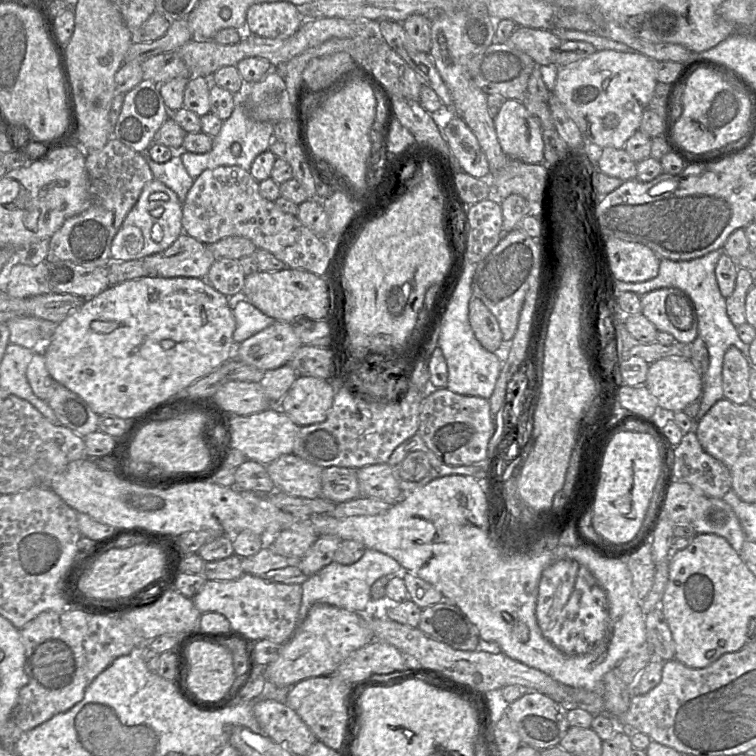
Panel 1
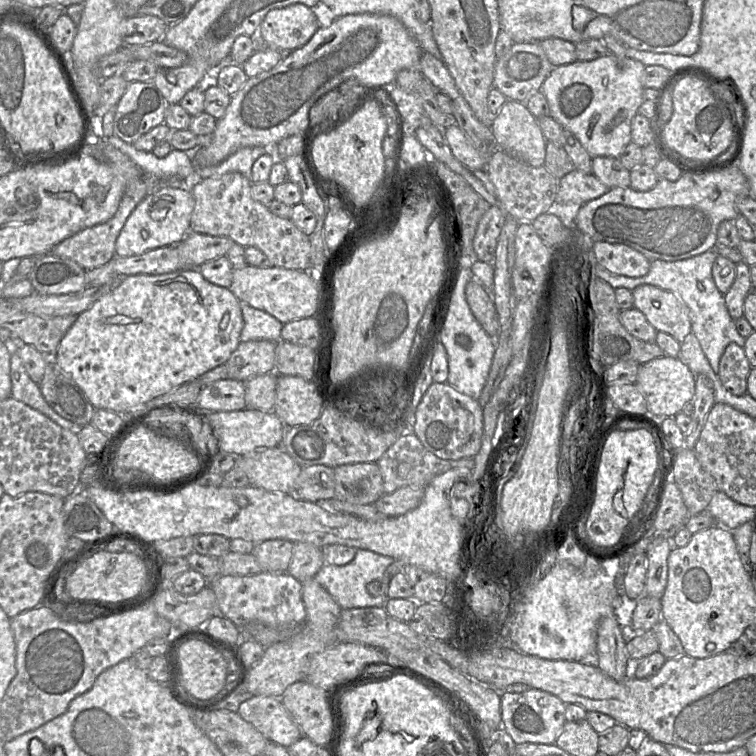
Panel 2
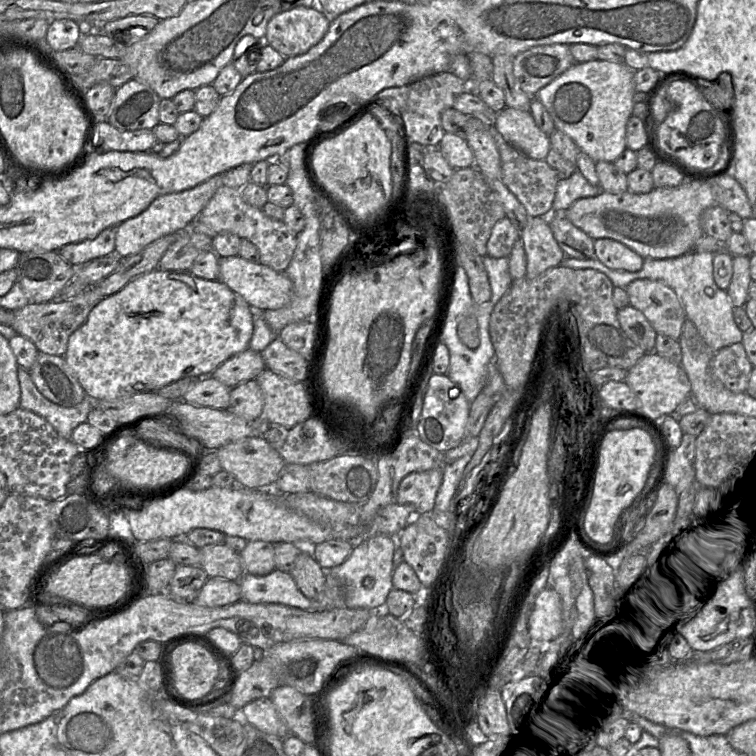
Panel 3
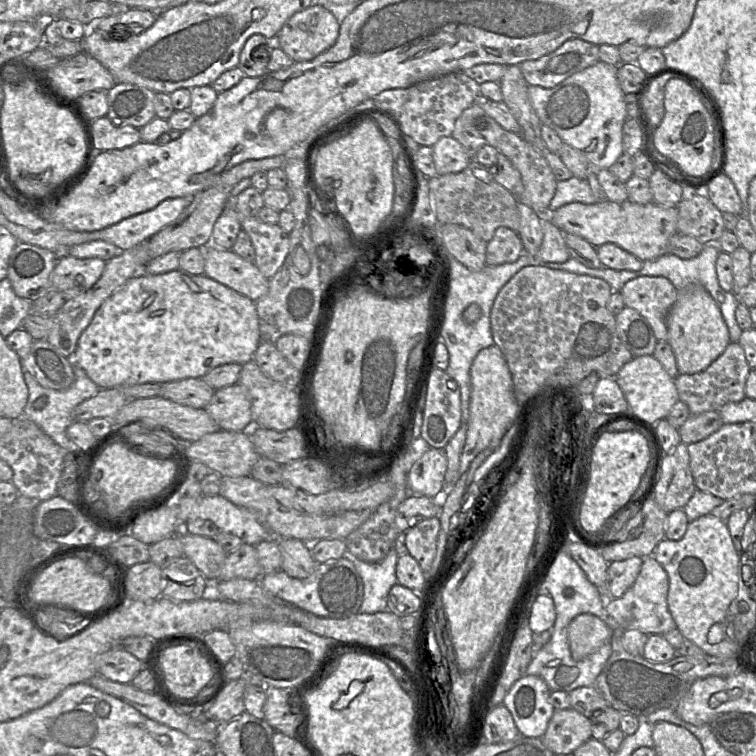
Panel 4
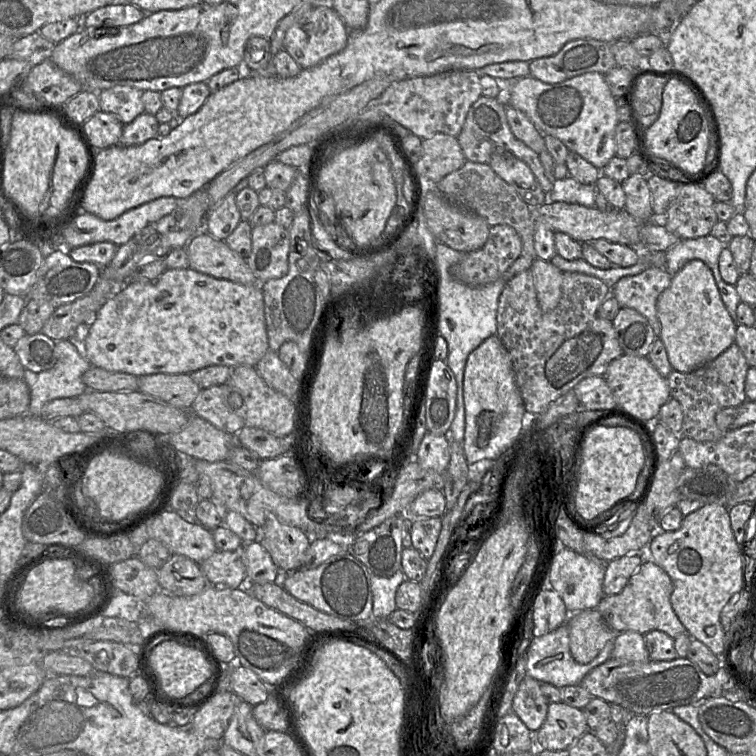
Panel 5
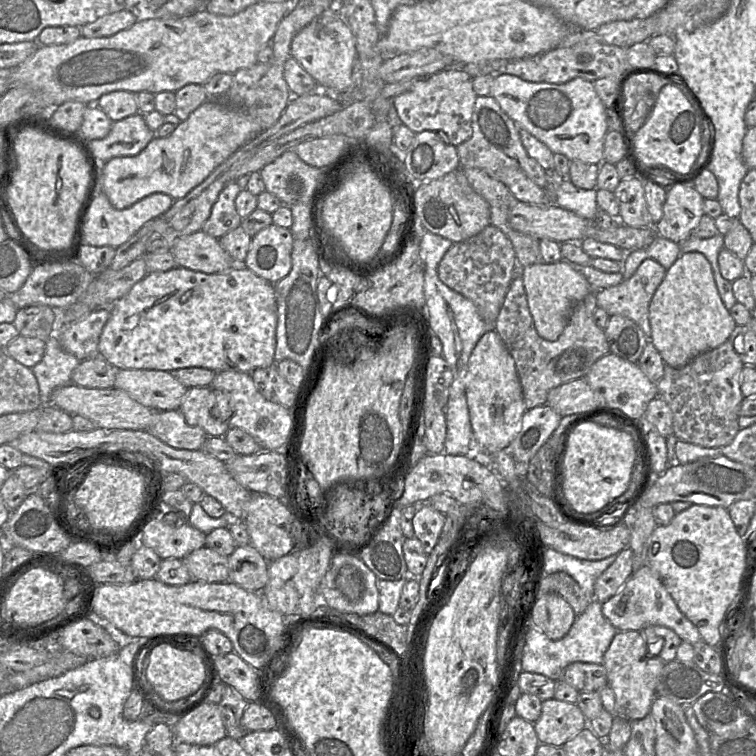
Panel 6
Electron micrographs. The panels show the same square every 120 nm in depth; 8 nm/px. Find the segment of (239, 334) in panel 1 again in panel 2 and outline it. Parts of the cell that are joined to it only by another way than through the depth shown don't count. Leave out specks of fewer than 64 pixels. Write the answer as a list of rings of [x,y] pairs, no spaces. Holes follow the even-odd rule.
[[[240,301],[243,316],[243,329],[240,342],[252,340],[270,340],[278,342],[281,339],[283,324],[265,311],[258,310],[244,301]]]

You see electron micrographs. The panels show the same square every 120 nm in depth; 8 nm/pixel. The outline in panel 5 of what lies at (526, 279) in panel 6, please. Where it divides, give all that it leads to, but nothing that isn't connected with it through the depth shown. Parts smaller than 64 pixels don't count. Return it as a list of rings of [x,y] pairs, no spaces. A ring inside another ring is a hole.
[[[536,258],[531,265],[537,299],[544,312],[552,311],[559,303],[563,272],[550,261]]]

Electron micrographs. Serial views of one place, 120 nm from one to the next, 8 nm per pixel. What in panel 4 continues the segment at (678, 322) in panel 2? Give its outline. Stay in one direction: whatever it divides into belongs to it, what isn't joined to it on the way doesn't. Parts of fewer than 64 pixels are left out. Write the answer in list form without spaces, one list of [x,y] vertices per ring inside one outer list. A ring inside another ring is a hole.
[[[640,276],[626,282],[619,292],[625,306],[635,309],[649,322],[657,341],[667,341],[668,314],[678,298],[678,290],[673,283],[663,276]]]

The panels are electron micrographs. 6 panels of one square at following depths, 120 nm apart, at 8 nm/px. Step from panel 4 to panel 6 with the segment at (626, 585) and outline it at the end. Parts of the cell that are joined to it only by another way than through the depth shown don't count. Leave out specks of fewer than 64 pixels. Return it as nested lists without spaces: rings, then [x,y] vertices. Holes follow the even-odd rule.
[[[629,547],[618,553],[615,561],[598,577],[594,599],[604,603],[614,596],[633,573],[633,553]]]

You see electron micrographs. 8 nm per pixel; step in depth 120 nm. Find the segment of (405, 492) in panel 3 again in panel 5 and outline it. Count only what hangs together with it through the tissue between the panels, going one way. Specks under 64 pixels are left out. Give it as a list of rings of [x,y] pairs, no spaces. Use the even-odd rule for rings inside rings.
[[[427,431],[417,451],[418,463],[424,468],[445,472],[449,460],[449,441],[446,436]]]

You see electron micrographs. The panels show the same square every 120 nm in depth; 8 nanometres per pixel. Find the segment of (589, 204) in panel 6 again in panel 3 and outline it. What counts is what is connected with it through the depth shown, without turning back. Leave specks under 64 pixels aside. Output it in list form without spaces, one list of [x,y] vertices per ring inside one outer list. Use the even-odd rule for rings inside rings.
[[[576,170],[569,178],[559,180],[552,204],[552,212],[567,210],[576,200],[592,198],[603,191],[600,186],[594,186]]]

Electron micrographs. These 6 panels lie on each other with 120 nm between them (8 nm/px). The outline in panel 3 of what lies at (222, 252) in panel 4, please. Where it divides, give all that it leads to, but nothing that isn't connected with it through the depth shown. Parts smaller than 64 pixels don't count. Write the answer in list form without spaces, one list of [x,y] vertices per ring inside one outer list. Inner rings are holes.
[[[239,255],[219,258],[219,280],[240,294],[254,309],[280,309],[290,302],[293,294],[293,283],[285,273],[250,262]]]

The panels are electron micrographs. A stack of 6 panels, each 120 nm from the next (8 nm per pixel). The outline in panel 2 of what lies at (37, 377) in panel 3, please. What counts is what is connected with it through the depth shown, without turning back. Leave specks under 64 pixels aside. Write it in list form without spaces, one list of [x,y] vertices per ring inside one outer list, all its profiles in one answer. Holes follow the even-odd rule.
[[[51,359],[39,388],[46,402],[61,417],[80,428],[90,424],[95,408],[82,389]]]

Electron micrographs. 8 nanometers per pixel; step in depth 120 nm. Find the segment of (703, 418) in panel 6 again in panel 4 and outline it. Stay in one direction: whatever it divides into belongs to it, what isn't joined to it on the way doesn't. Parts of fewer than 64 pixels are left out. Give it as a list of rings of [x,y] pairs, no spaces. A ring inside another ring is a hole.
[[[730,342],[723,353],[704,371],[695,374],[679,374],[674,383],[679,400],[689,408],[691,415],[716,410],[729,402],[738,402],[746,397],[745,383],[751,368],[743,348],[738,342]]]

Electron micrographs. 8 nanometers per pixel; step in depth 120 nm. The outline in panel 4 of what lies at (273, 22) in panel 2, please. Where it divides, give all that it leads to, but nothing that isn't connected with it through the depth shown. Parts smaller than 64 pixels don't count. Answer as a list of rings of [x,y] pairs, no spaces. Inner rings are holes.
[[[319,4],[292,15],[275,38],[278,45],[294,62],[310,61],[332,47],[339,36],[340,22],[335,15]]]

